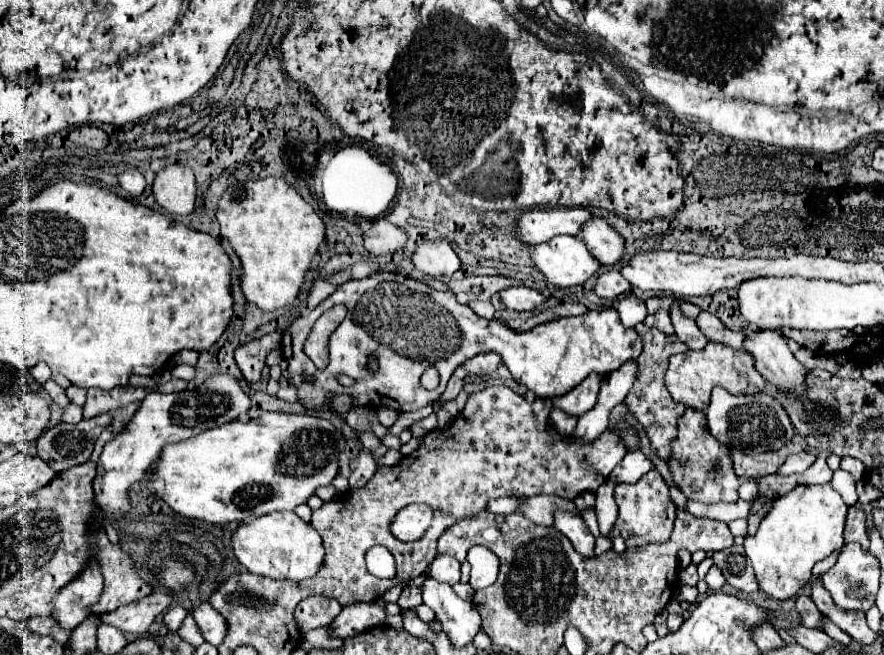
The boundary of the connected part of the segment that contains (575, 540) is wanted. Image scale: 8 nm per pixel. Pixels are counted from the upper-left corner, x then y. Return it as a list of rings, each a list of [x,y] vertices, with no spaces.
[[[557,511],[555,513],[555,529],[559,529],[575,547],[579,555],[585,559],[595,555],[595,537],[583,523],[579,513],[569,513],[569,511]]]

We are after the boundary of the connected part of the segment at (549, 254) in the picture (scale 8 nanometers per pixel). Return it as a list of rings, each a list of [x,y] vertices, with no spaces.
[[[557,235],[531,251],[535,267],[557,287],[583,285],[601,269],[601,263],[587,251],[585,243],[573,235]]]

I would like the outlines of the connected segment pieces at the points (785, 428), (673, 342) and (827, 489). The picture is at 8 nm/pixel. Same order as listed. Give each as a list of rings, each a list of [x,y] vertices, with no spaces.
[[[715,387],[711,393],[711,405],[707,409],[707,421],[709,433],[717,437],[717,441],[737,449],[749,447],[749,453],[775,451],[797,435],[793,423],[789,421],[789,415],[785,413],[785,409],[781,409],[781,403],[769,393],[731,395],[723,387]]]
[[[639,323],[635,327],[635,331],[639,333],[639,337],[643,341],[643,353],[637,357],[637,361],[639,361],[639,377],[637,377],[633,389],[627,393],[625,403],[627,403],[629,411],[639,419],[639,423],[645,427],[645,431],[647,431],[647,435],[651,439],[651,447],[657,451],[657,455],[667,459],[669,457],[669,441],[673,441],[673,437],[677,435],[677,419],[681,417],[685,407],[681,403],[673,401],[673,397],[669,395],[669,391],[665,387],[663,377],[665,377],[669,357],[673,353],[687,351],[687,345],[677,341],[675,335],[665,335],[665,333],[657,331],[657,329],[645,327],[643,323]]]
[[[801,485],[775,501],[753,537],[745,537],[745,551],[753,563],[761,591],[775,599],[795,597],[811,581],[811,569],[817,561],[843,547],[843,527],[847,505],[829,485]]]

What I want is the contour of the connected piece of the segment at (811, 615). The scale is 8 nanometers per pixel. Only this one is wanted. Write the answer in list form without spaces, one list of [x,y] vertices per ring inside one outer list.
[[[799,595],[797,597],[797,611],[801,615],[801,623],[807,625],[807,627],[817,627],[821,625],[821,619],[823,619],[823,613],[817,609],[817,605],[813,603],[813,599],[809,595]]]

